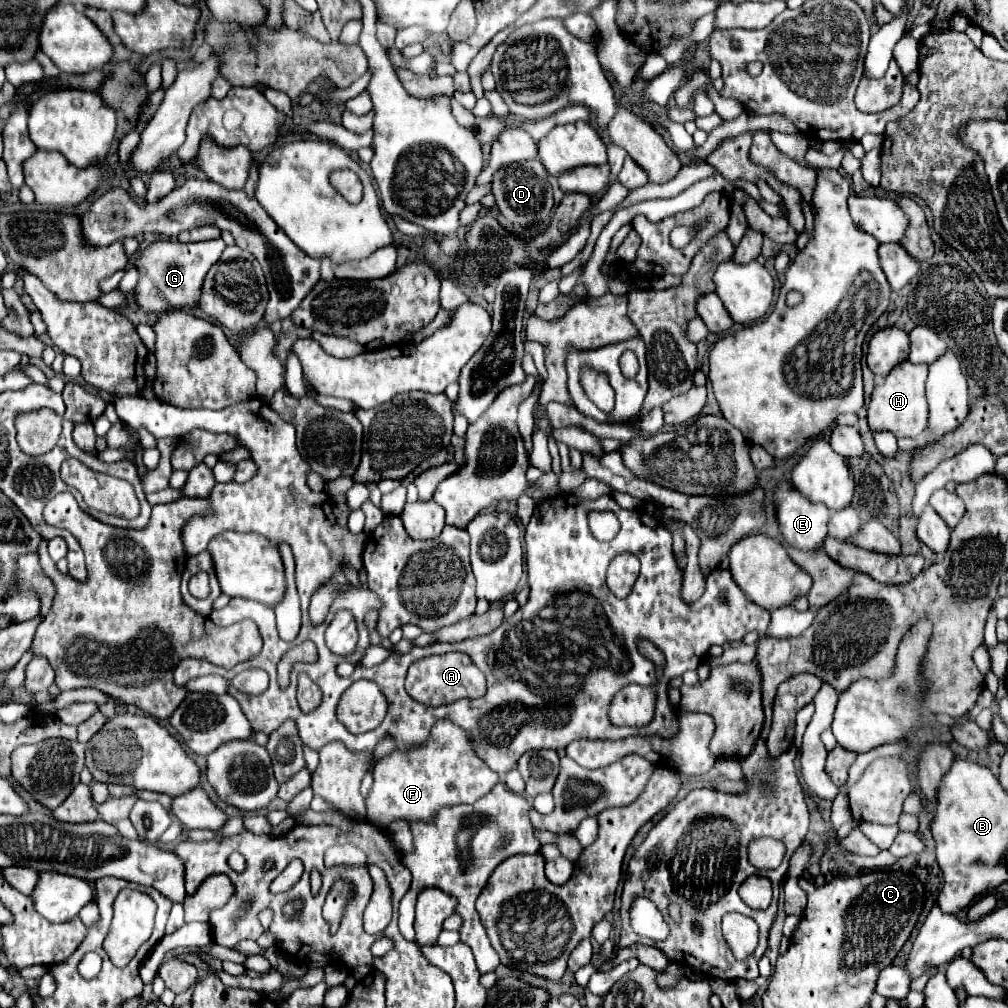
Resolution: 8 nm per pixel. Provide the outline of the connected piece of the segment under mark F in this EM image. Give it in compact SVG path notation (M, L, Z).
M439 720L427 744L417 750L393 752L379 760L373 768L373 788L367 796L367 818L379 826L387 826L393 820L431 820L441 806L473 804L499 782L499 774L491 772L487 764L475 756L471 742L459 726L449 720Z

